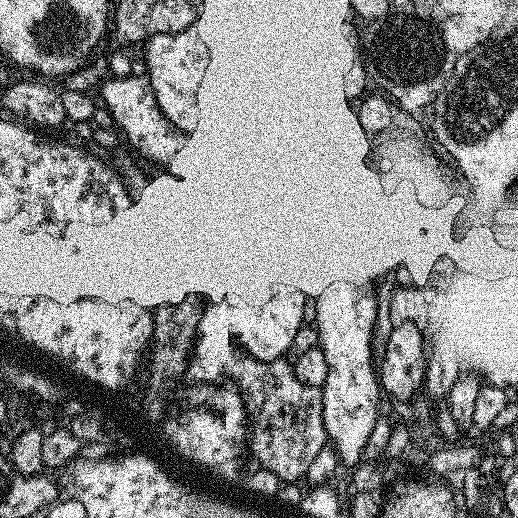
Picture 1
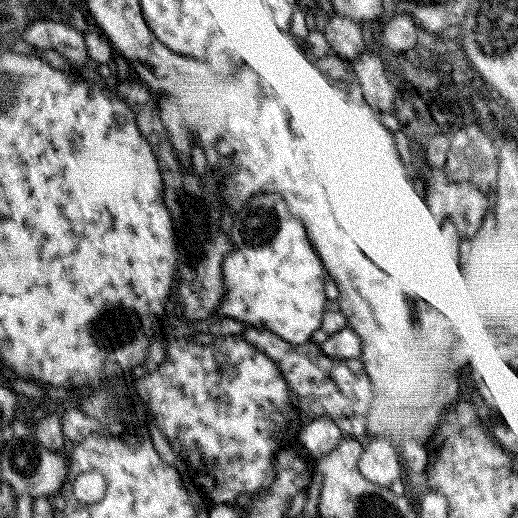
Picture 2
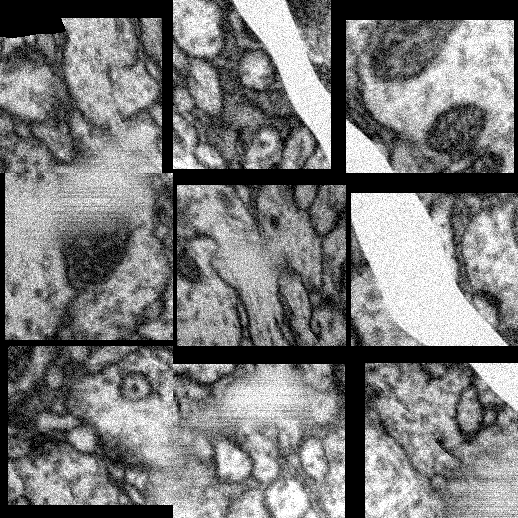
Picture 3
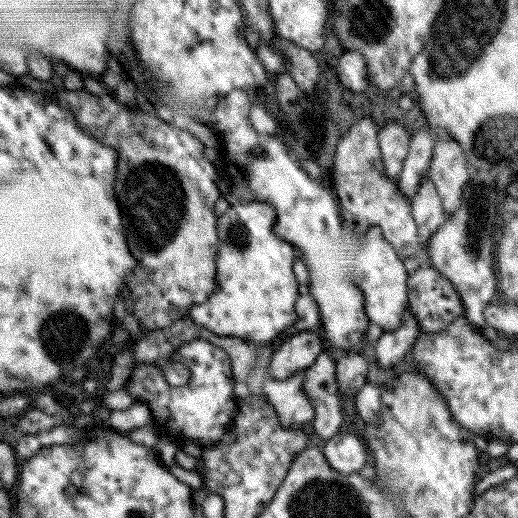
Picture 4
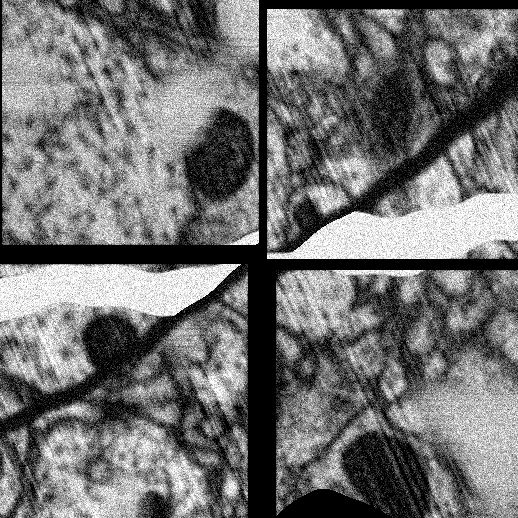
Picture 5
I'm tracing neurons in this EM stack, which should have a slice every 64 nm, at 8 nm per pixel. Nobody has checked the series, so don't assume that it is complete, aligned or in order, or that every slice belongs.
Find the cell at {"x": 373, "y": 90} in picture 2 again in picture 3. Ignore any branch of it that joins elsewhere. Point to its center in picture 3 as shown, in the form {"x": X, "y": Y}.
{"x": 202, "y": 80}

